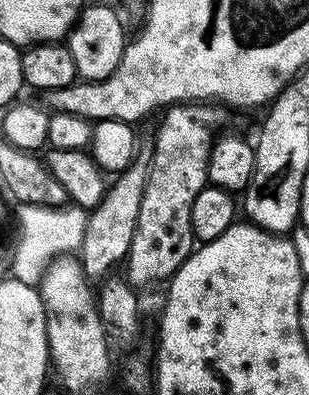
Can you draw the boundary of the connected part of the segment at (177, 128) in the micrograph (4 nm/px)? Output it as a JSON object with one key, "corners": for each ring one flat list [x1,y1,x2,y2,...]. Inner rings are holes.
{"corners":[[177,104,171,105,163,114,164,123,160,129,155,129,156,150,149,166,148,180,145,182,144,197,138,210,137,228,130,242,126,265,126,279,133,288,143,290,151,284,167,282,179,270,182,262,194,250,190,210,194,206,194,198,198,198,200,191,208,184,208,159,212,153,212,145,216,141,216,130,225,122,225,109,212,104]]}

